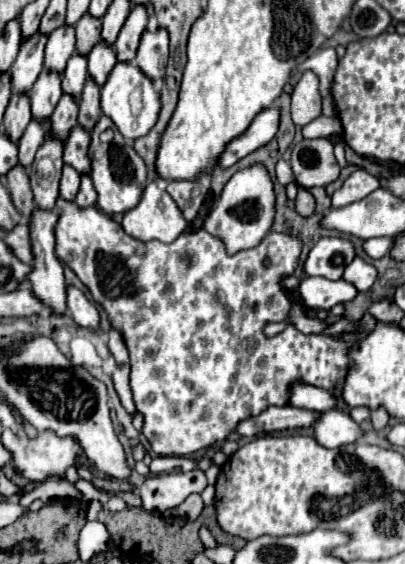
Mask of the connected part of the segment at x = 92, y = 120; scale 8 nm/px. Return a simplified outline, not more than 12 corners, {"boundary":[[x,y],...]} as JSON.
{"boundary":[[86,80],[78,126],[92,132],[100,112],[100,88]]}

